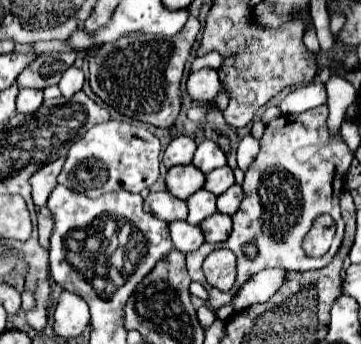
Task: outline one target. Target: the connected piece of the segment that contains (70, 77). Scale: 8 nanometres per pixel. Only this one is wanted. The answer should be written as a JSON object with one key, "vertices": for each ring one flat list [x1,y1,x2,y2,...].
{"vertices":[[76,67,66,69,58,83,64,97,72,97,74,93,78,93,82,89,82,85,84,85,84,73,82,73,82,69,76,69]]}

